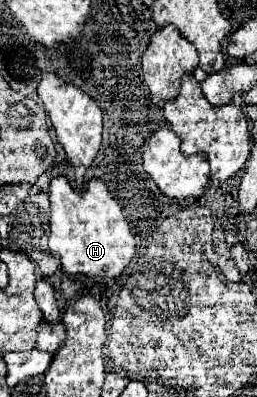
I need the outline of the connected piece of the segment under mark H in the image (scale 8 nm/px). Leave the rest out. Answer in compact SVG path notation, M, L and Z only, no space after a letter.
M55 177L49 187L49 201L51 201L51 235L49 235L49 251L61 259L61 267L65 273L83 273L91 277L120 277L121 271L131 263L136 255L135 239L131 234L129 222L125 219L119 203L107 189L101 179L91 179L85 191L77 193L67 177Z

